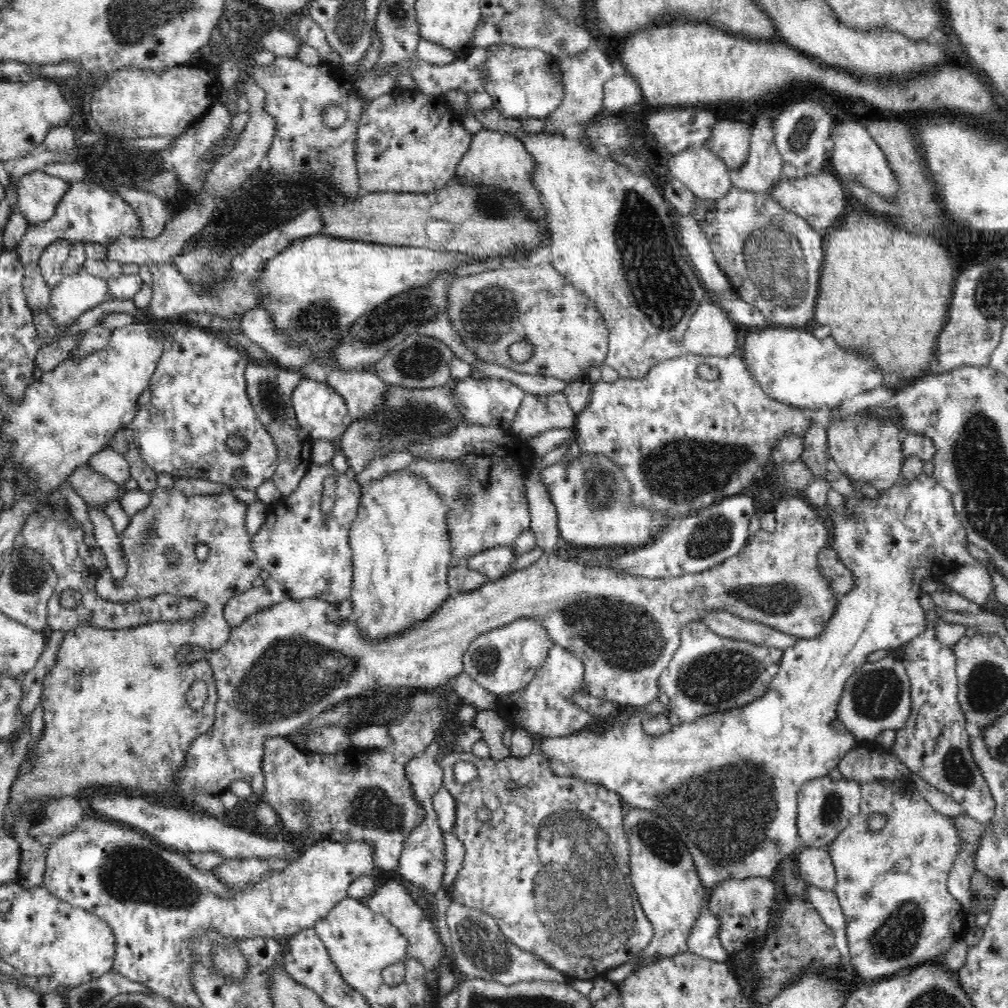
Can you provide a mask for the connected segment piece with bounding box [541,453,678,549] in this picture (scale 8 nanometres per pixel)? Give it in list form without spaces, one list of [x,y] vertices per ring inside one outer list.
[[[581,454],[568,467],[556,462],[541,470],[542,484],[547,488],[559,518],[558,529],[566,544],[585,546],[628,546],[640,548],[653,544],[676,513],[654,512],[635,506],[631,501],[631,484],[619,466],[603,454]]]

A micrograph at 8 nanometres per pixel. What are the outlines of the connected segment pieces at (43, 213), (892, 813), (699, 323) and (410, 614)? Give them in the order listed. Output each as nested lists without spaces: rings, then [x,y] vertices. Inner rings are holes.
[[[42,170],[22,175],[17,187],[17,209],[26,217],[29,225],[52,218],[60,200],[70,188],[69,181],[50,176]]]
[[[910,778],[904,780],[903,787],[900,784],[900,791],[898,791],[898,784],[892,782],[888,784],[888,780],[877,780],[865,782],[861,785],[861,801],[860,801],[859,814],[856,814],[849,820],[848,826],[838,834],[838,836],[829,844],[825,846],[828,854],[831,856],[833,865],[835,866],[837,883],[835,886],[835,893],[839,898],[839,903],[847,920],[846,936],[847,945],[849,948],[850,961],[854,970],[856,971],[856,979],[861,983],[874,982],[875,980],[881,980],[882,978],[888,978],[899,972],[905,972],[910,968],[924,964],[924,963],[936,963],[941,962],[944,953],[952,948],[960,938],[964,937],[966,933],[966,917],[965,908],[962,903],[950,894],[947,888],[947,880],[954,866],[954,860],[960,850],[962,849],[962,842],[960,838],[960,831],[954,823],[954,818],[947,817],[938,813],[934,808],[920,795],[920,792],[916,789],[916,786]],[[874,814],[883,814],[886,817],[886,824],[884,830],[881,833],[872,832],[868,827],[868,818]]]
[[[705,299],[692,315],[683,337],[683,350],[702,357],[735,354],[737,324],[712,299]]]
[[[408,469],[385,474],[362,487],[357,517],[352,521],[349,538],[354,568],[352,616],[366,639],[375,641],[399,633],[434,614],[450,598],[447,579],[453,564],[453,551],[446,525],[448,510],[450,507],[440,498],[438,491],[424,477],[418,477]]]

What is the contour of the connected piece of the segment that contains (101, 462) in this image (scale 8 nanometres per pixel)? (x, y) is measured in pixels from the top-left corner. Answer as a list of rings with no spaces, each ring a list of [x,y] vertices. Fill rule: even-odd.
[[[110,446],[92,455],[89,463],[92,469],[121,487],[131,477],[130,463]]]

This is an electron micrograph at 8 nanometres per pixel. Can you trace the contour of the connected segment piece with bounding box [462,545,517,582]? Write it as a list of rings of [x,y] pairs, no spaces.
[[[498,546],[480,554],[474,554],[472,558],[466,558],[466,562],[462,564],[486,576],[489,582],[494,582],[509,575],[516,559],[514,546]]]

